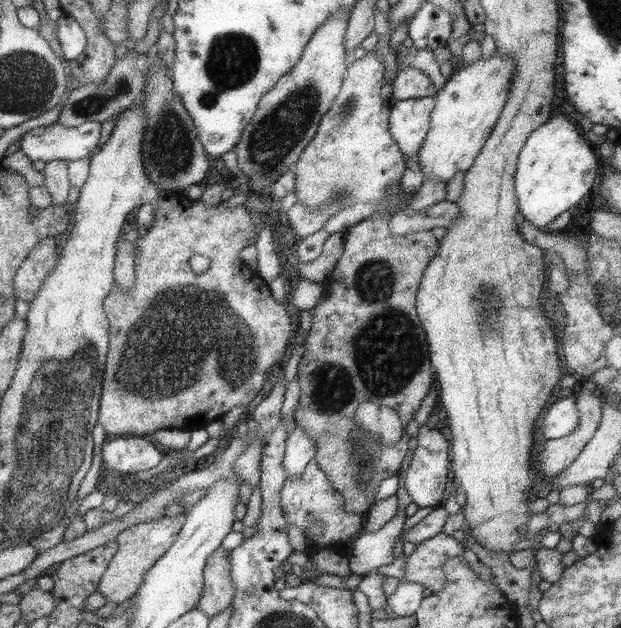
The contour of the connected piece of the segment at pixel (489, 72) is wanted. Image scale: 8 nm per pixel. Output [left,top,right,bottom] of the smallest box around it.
[416,52,516,183]

